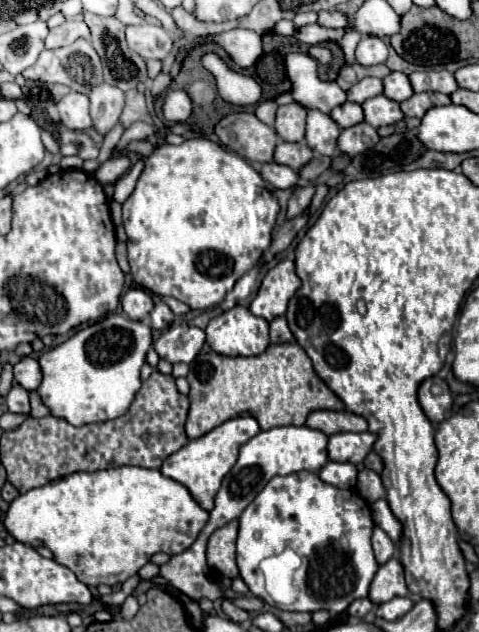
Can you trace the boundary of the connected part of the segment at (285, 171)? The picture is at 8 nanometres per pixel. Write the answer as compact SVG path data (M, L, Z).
M265 163L261 167L261 175L265 181L269 181L275 189L291 189L299 181L299 173L291 167L279 165L279 163Z

